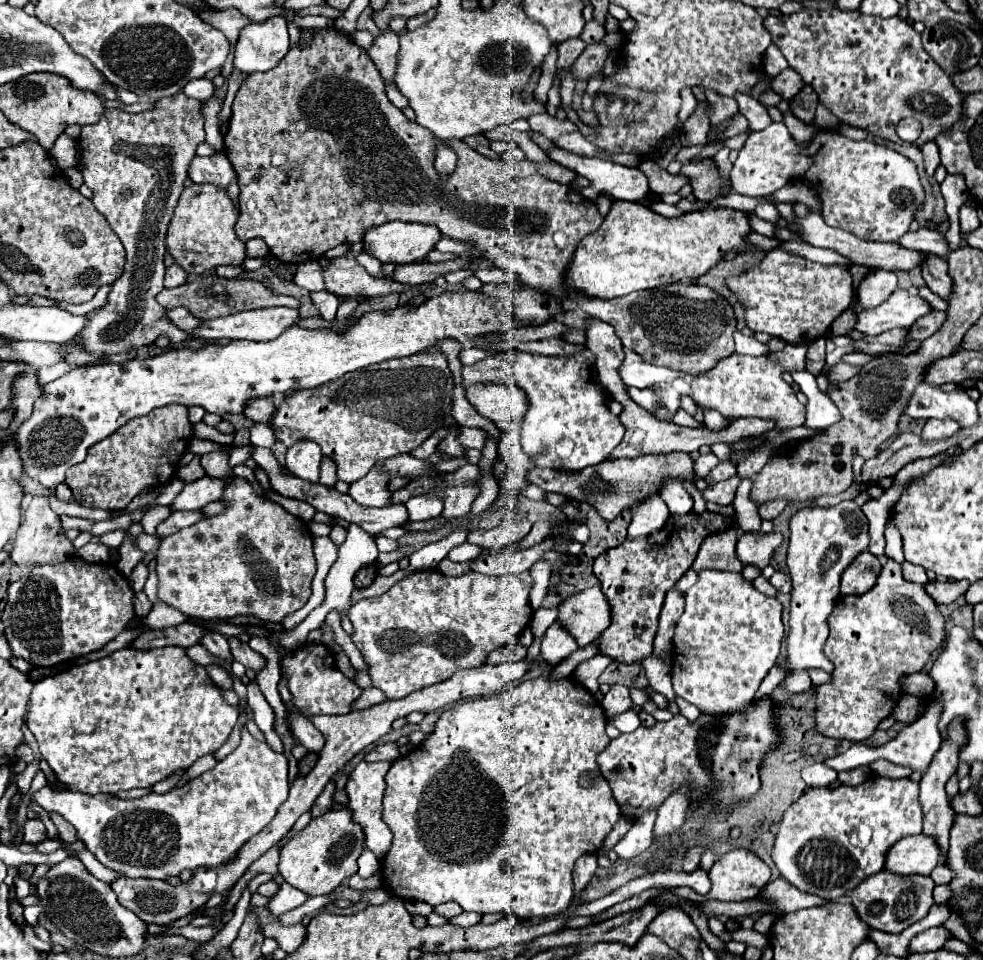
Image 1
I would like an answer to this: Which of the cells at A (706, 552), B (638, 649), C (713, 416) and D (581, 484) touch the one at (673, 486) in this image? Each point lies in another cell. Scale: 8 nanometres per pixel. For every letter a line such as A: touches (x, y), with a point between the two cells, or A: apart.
A: apart
B: touches (681, 513)
C: apart
D: touches (664, 479)

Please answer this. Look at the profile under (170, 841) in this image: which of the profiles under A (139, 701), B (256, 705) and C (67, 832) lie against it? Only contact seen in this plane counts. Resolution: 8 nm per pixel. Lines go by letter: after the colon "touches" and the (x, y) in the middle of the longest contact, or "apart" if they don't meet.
A: touches (89, 794)
B: touches (272, 749)
C: touches (70, 824)

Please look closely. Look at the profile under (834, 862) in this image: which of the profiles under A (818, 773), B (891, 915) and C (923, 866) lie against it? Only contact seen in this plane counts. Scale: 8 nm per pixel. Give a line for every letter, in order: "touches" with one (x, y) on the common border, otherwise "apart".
A: touches (817, 787)
B: touches (862, 881)
C: touches (897, 842)

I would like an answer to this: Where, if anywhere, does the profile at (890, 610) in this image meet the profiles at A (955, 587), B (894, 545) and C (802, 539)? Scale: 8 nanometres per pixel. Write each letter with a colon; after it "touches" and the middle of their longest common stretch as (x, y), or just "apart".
A: touches (929, 596)
B: touches (892, 560)
C: touches (828, 635)

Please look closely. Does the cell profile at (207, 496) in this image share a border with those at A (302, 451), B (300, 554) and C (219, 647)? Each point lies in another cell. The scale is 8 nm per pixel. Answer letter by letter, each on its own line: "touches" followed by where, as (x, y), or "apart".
A: apart
B: touches (218, 478)
C: apart

